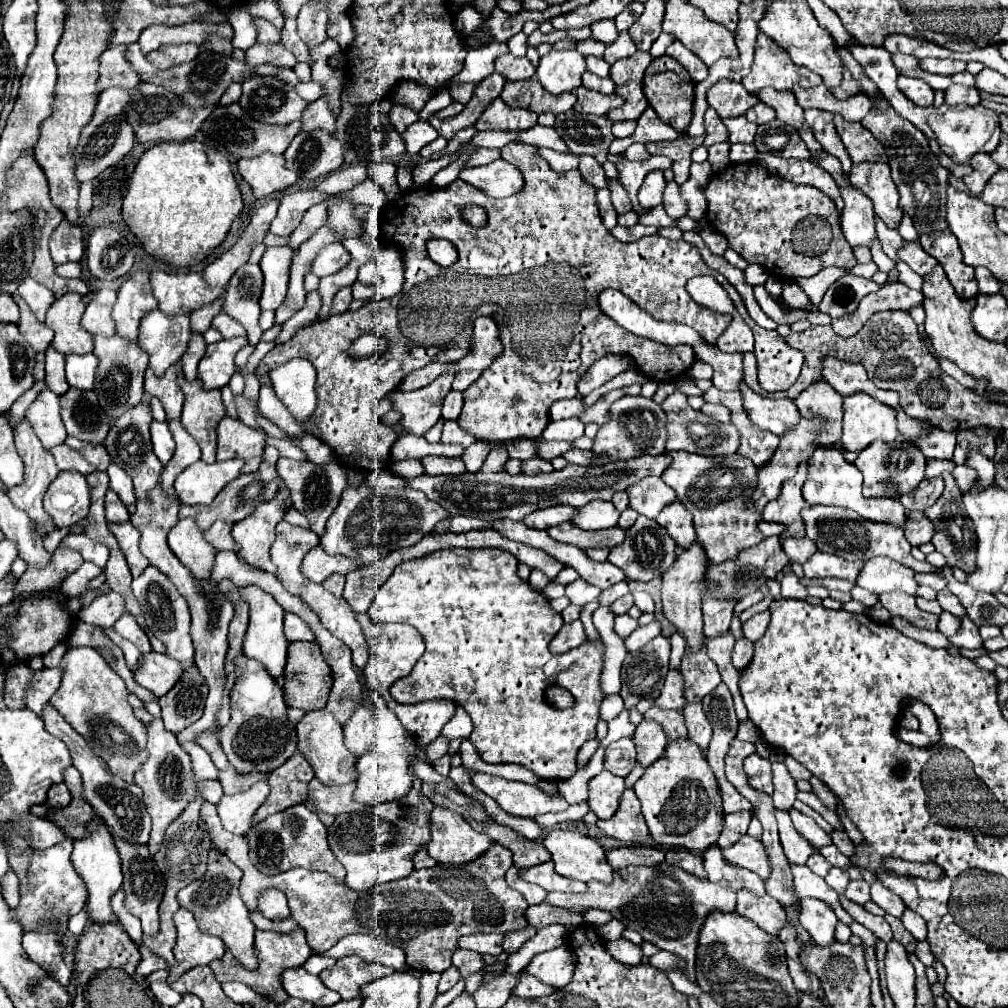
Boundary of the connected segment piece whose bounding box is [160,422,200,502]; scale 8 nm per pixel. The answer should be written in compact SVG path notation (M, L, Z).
M170 422L170 432L176 442L176 452L174 452L174 458L164 466L160 480L162 480L162 488L166 490L166 494L170 494L170 498L176 498L176 502L178 502L178 494L174 490L174 480L182 470L186 470L190 464L200 460L200 446L184 430L184 426L180 422Z

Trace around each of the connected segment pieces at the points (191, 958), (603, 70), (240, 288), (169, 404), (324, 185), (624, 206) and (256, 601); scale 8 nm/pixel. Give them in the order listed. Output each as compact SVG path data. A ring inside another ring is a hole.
M180 908L174 914L174 924L178 928L178 940L174 946L174 956L178 964L170 970L170 976L168 976L170 984L176 982L184 972L222 958L226 950L220 938L202 934L198 930L198 924L190 914L190 910Z
M586 56L586 66L592 74L600 76L600 78L606 78L608 72L610 72L610 64L604 62L604 58L596 58L596 56Z
M244 264L230 278L230 286L226 288L226 298L224 298L224 312L246 328L250 346L256 346L262 336L262 328L258 326L260 292L262 292L260 266Z
M174 364L172 368L166 370L166 374L162 378L158 378L150 368L146 370L146 380L144 380L144 386L146 386L146 392L156 396L164 410L166 410L166 416L168 420L180 420L180 412L182 412L182 404L184 404L184 394L176 382L176 374L178 370L182 368L182 364Z
M350 166L350 168L328 174L326 178L320 180L320 184L316 188L326 194L342 194L342 192L354 188L356 184L360 184L364 178L366 178L364 166Z
M608 180L608 188L610 188L610 198L612 198L612 204L614 204L614 210L618 214L630 212L632 210L632 202L630 202L626 190L622 188L622 184L618 180Z
M254 586L242 588L242 600L250 606L250 622L248 622L248 632L244 638L244 654L248 658L262 662L264 668L268 670L268 674L278 680L286 666L286 648L288 648L288 640L284 638L284 632L282 632L284 610L276 604L276 600L270 594L266 594L264 590L254 588Z

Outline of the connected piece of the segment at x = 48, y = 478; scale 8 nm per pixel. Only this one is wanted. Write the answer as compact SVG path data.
M22 420L22 422L14 428L14 438L16 438L18 454L22 456L22 460L24 460L24 464L26 464L26 482L22 482L22 486L14 486L14 490L8 490L8 494L10 494L10 500L14 502L14 506L18 506L20 510L24 510L24 512L30 516L30 520L34 522L34 532L36 532L40 538L44 538L46 534L58 530L58 526L54 526L54 520L52 520L52 518L46 514L46 510L42 508L42 498L44 498L46 488L48 488L50 482L58 476L60 470L58 470L58 466L56 466L52 454L50 454L48 450L44 450L42 442L36 438L32 426L30 426L26 420Z

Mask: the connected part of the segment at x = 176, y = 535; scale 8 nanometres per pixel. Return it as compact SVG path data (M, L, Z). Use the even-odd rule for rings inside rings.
M192 518L178 520L168 534L168 544L194 578L210 580L210 566L214 566L216 550L206 542L204 532Z

